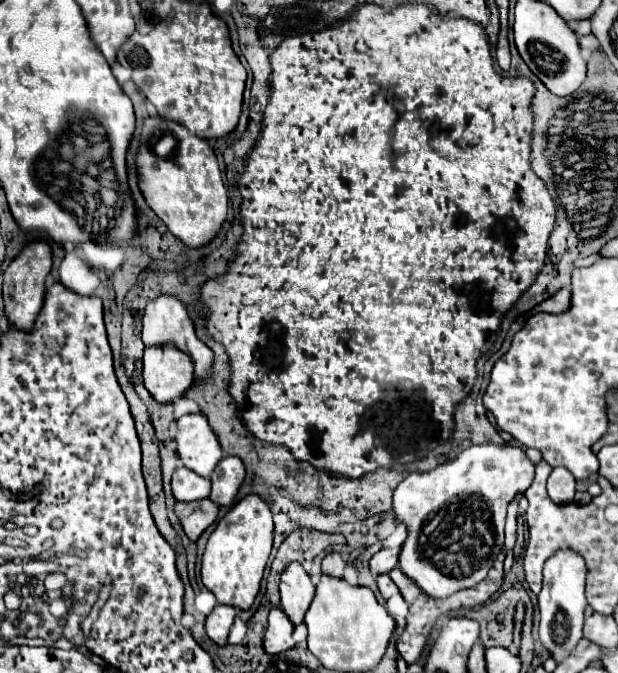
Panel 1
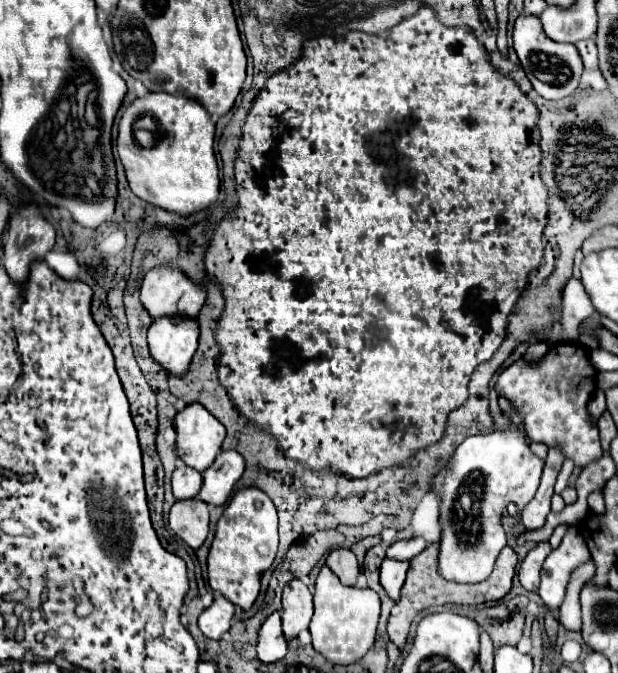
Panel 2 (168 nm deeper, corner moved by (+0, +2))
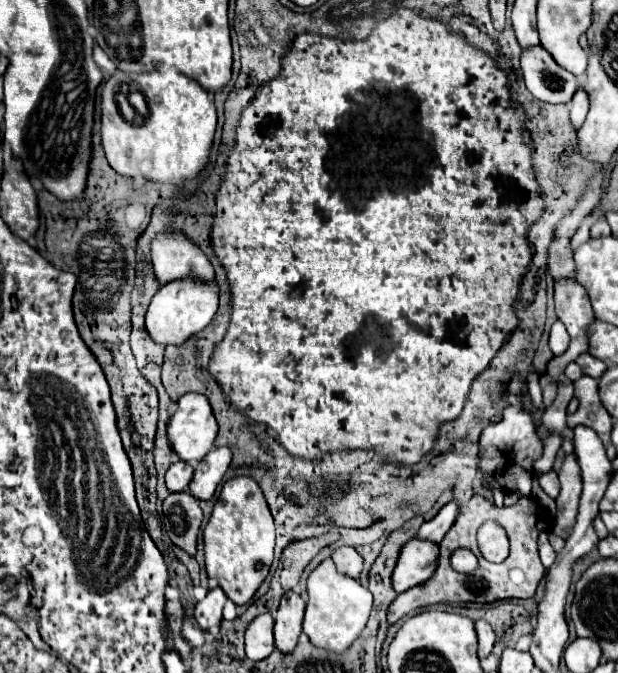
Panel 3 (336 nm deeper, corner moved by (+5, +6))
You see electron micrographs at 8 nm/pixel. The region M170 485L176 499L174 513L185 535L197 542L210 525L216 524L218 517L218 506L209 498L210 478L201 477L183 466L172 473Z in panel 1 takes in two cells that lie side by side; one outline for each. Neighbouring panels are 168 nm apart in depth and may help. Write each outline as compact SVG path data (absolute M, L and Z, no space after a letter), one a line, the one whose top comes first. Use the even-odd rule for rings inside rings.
M188 467L176 468L170 481L172 494L176 502L198 501L209 498L210 478L201 477Z
M210 498L198 501L175 502L174 513L181 522L185 535L197 542L202 533L216 524L218 506Z

